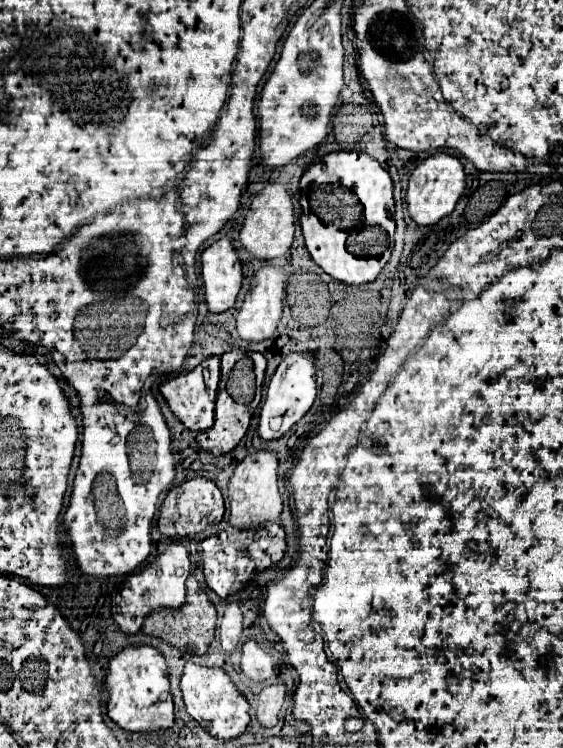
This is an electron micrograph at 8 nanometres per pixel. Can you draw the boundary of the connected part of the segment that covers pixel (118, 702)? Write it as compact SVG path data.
M149 644L123 646L115 656L111 656L107 660L107 666L105 666L105 690L109 694L107 716L113 722L117 722L123 730L127 730L127 732L153 732L153 730L173 726L175 716L173 716L173 700L171 700L171 694L169 694L167 666L165 666L163 654L157 648L153 648Z

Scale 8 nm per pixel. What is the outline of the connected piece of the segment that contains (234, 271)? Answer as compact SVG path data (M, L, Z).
M221 238L203 250L201 278L205 286L205 302L211 312L233 308L243 282L243 272L229 238Z

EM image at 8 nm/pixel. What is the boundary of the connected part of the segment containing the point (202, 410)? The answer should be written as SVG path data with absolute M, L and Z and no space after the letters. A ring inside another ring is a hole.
M209 356L191 372L165 380L161 384L161 394L167 400L171 412L185 424L185 428L201 432L201 430L207 430L209 426L213 426L213 406L215 406L219 382L221 382L221 358Z

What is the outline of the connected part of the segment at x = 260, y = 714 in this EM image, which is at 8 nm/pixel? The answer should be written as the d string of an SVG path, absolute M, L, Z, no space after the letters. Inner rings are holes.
M277 682L277 684L269 684L261 690L259 694L259 702L257 702L257 718L261 722L261 726L275 726L277 724L277 716L279 710L283 706L285 700L285 684Z

